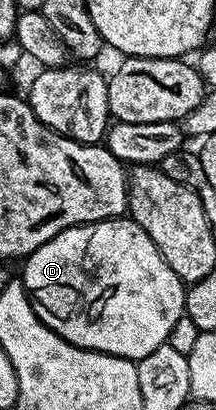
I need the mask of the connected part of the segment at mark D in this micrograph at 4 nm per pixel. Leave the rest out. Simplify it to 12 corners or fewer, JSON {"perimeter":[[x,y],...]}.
{"perimeter":[[131,219],[24,258],[35,315],[134,363],[168,342],[186,282]]}

